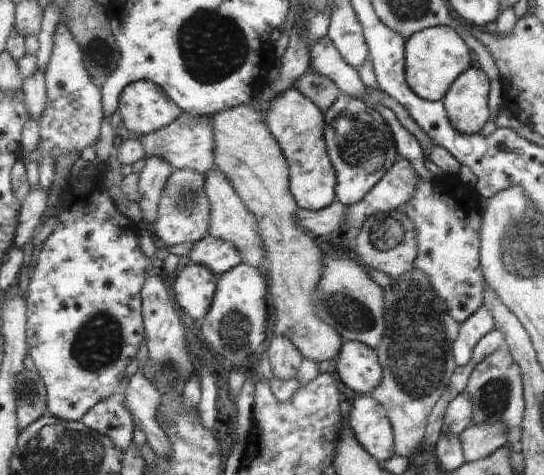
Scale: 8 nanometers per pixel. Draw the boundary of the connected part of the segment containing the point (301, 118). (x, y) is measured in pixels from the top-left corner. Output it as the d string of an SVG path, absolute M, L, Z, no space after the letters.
M292 87L273 97L261 113L286 155L290 168L290 188L298 206L308 211L327 208L336 199L336 174L323 136L326 128L324 112L310 97Z

